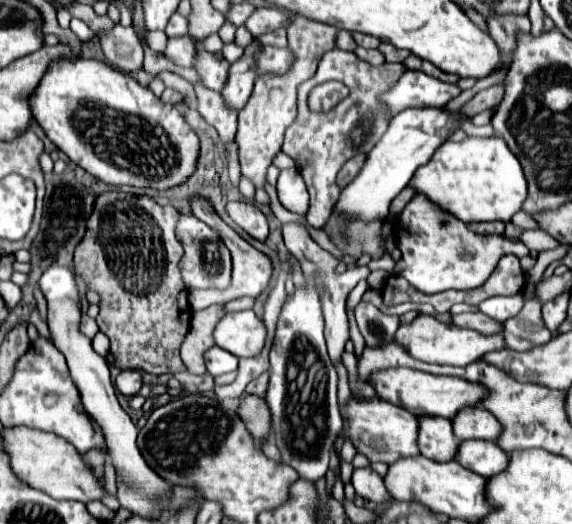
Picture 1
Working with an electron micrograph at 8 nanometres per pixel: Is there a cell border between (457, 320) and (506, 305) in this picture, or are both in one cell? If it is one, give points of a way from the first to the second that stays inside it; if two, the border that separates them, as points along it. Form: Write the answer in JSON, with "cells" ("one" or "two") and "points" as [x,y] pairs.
{"cells":"two","points":[[477,309],[478,311],[481,311],[483,314],[486,314],[489,318],[495,319],[497,322],[502,323]]}

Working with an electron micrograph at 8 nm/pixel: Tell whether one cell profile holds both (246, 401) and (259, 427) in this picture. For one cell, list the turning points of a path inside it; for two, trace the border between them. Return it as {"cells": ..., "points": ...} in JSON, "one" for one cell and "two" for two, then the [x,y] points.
{"cells":"one","points":[[253,414]]}

